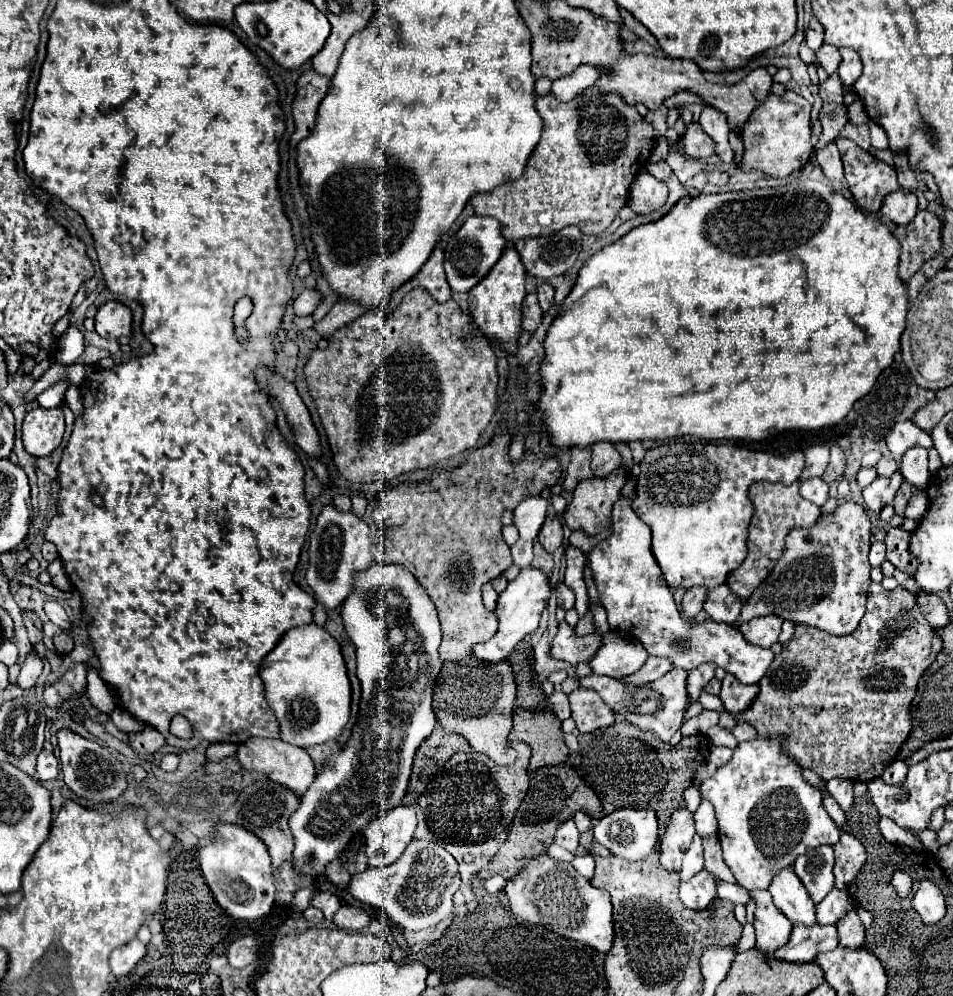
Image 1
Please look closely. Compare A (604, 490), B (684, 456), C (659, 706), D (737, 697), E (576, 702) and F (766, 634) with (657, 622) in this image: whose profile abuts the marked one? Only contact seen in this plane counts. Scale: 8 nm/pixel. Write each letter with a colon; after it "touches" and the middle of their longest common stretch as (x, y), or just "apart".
A: touches (610, 511)
B: touches (651, 543)
C: touches (681, 668)
D: touches (740, 680)
E: apart
F: touches (748, 640)

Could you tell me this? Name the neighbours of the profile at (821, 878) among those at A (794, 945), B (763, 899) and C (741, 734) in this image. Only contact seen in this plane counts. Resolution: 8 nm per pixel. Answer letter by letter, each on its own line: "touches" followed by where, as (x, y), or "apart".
A: apart
B: apart
C: apart

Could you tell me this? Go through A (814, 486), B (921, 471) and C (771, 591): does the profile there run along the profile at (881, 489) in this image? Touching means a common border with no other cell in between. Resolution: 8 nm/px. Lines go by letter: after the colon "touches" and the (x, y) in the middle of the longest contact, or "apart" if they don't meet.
A: apart
B: touches (902, 474)
C: touches (866, 509)

